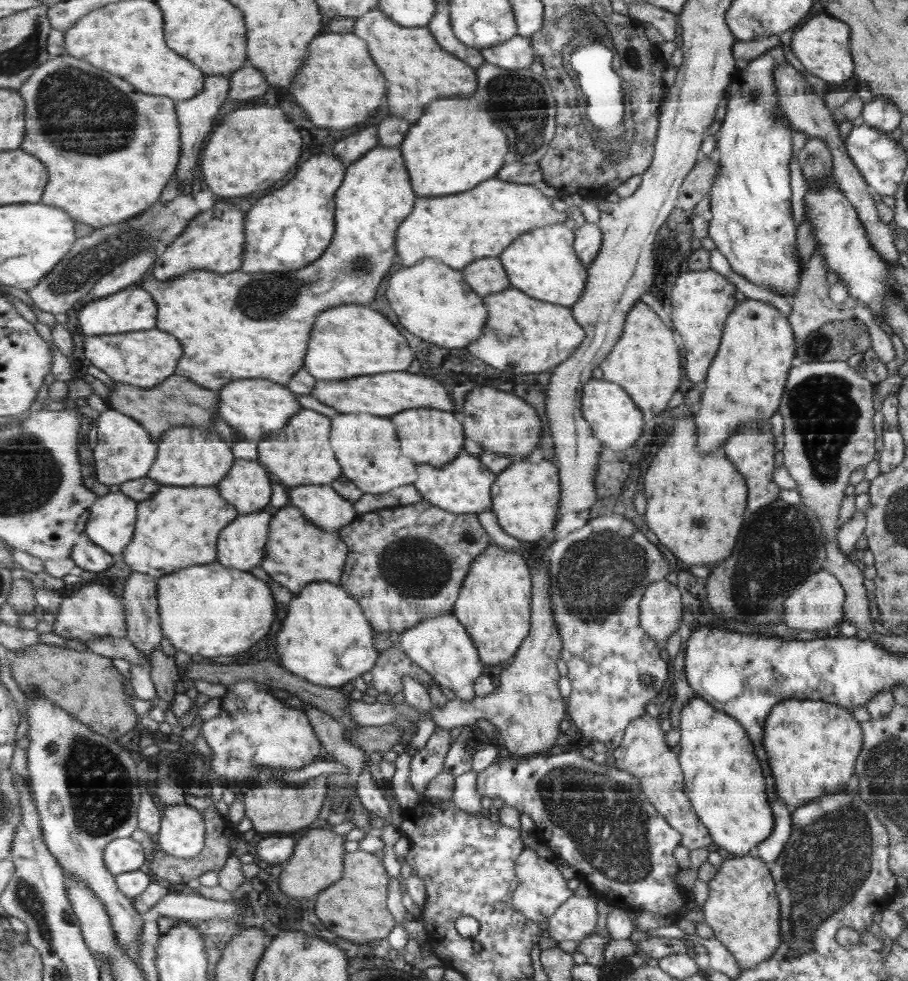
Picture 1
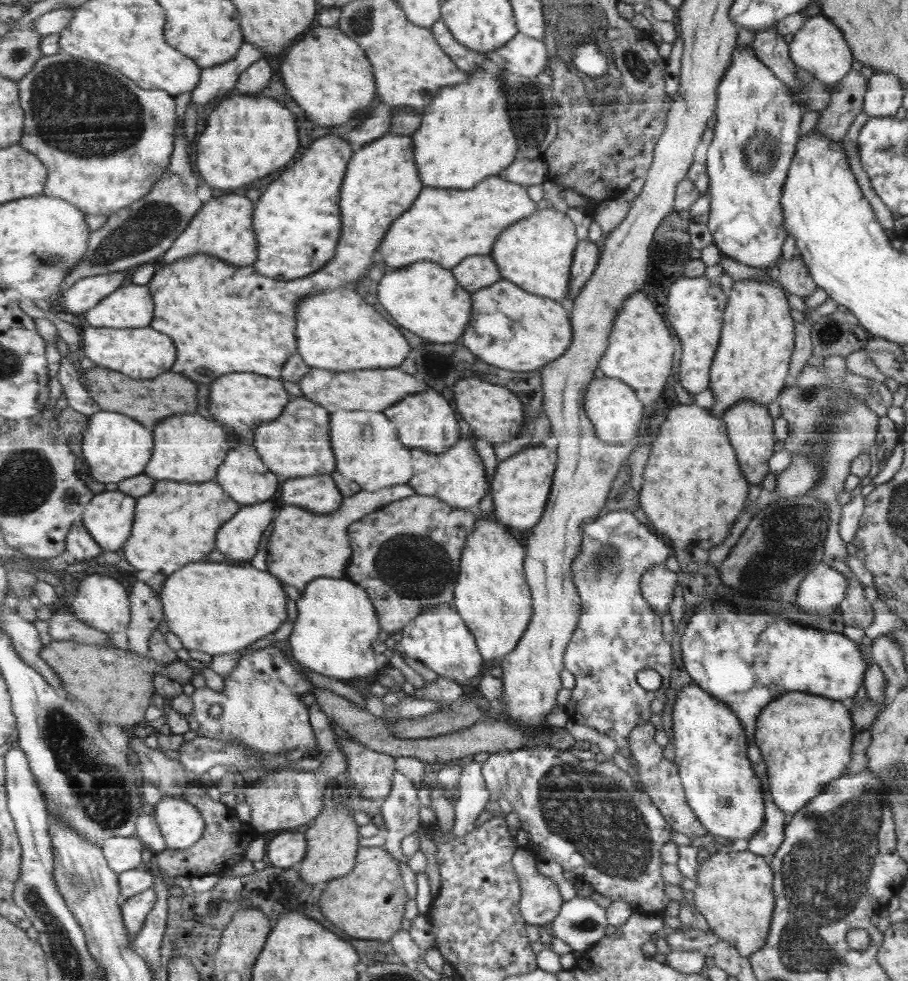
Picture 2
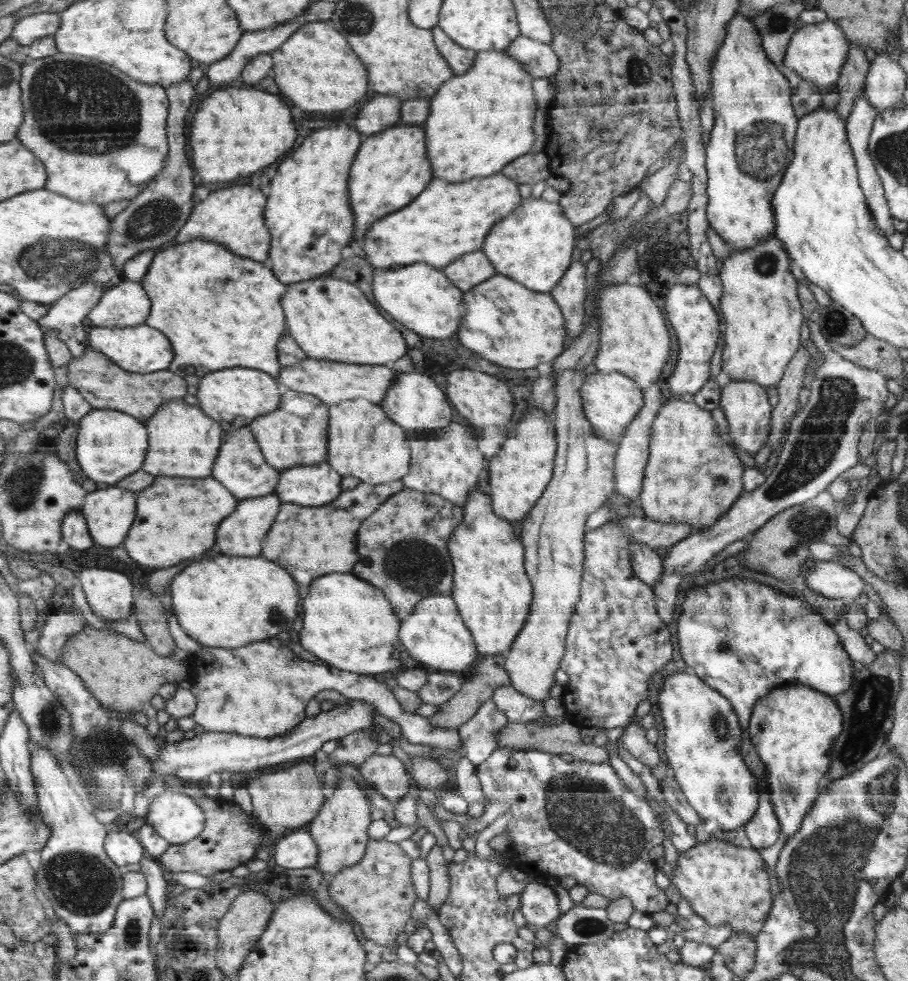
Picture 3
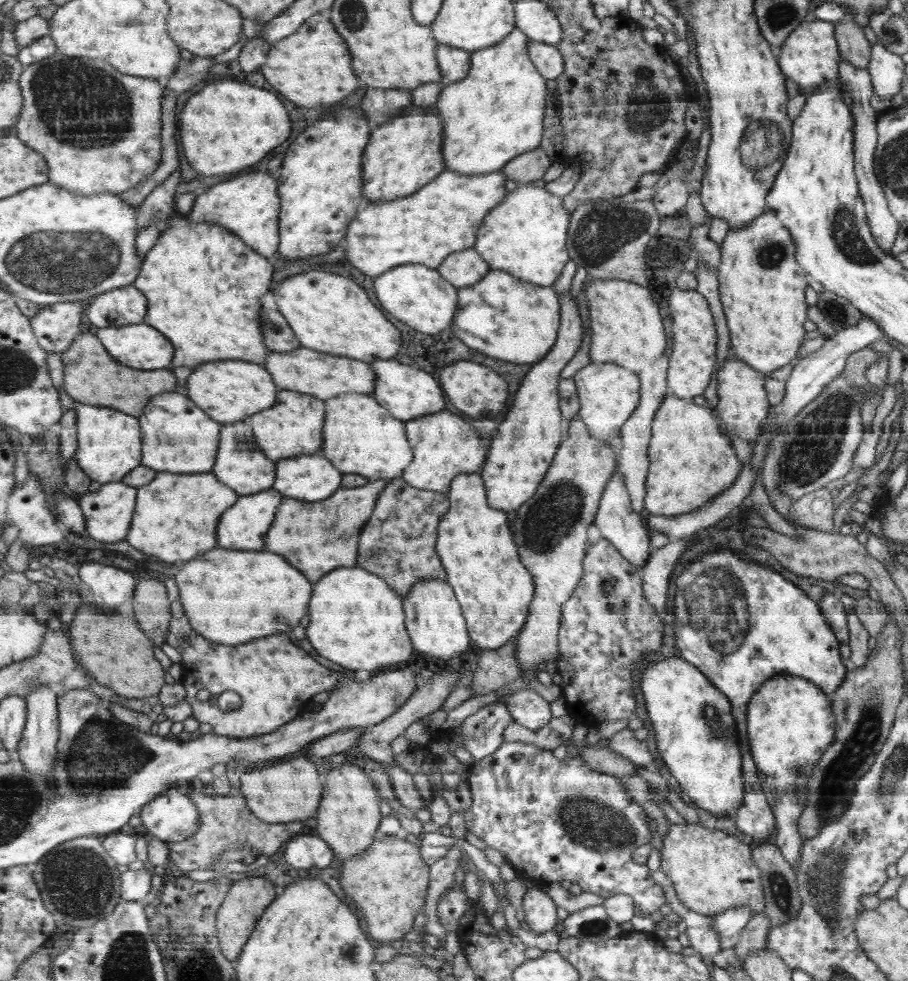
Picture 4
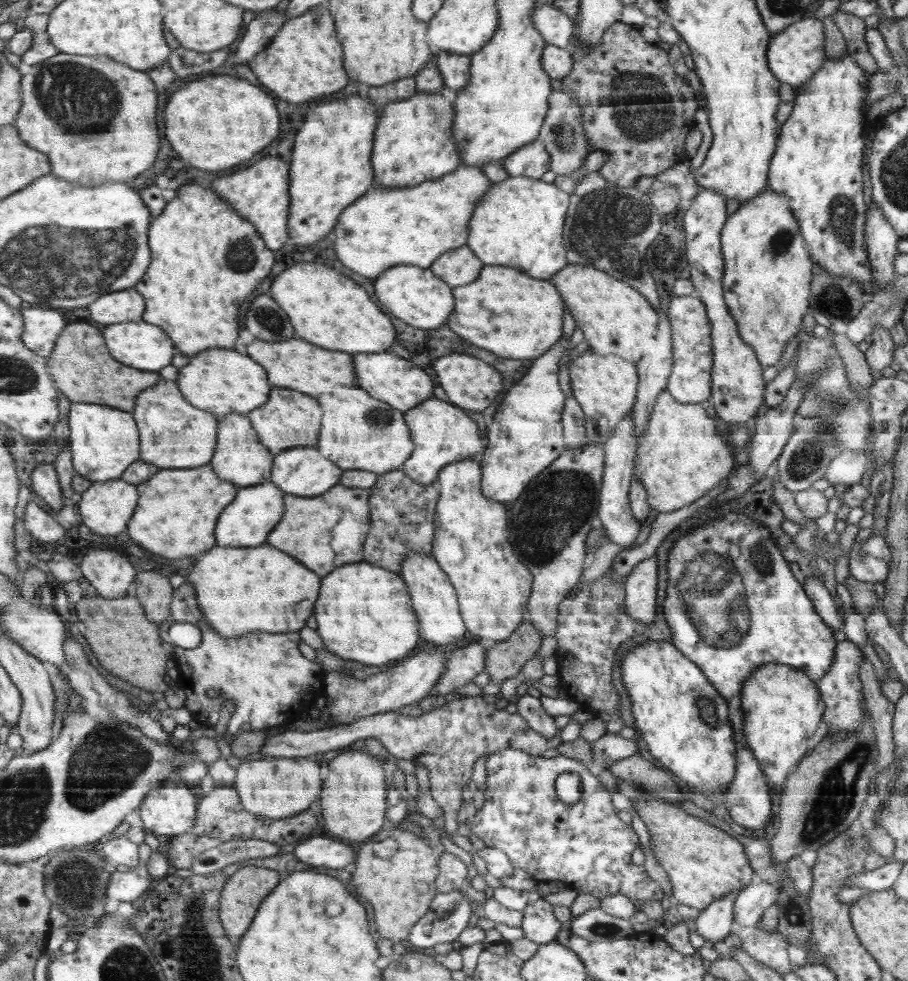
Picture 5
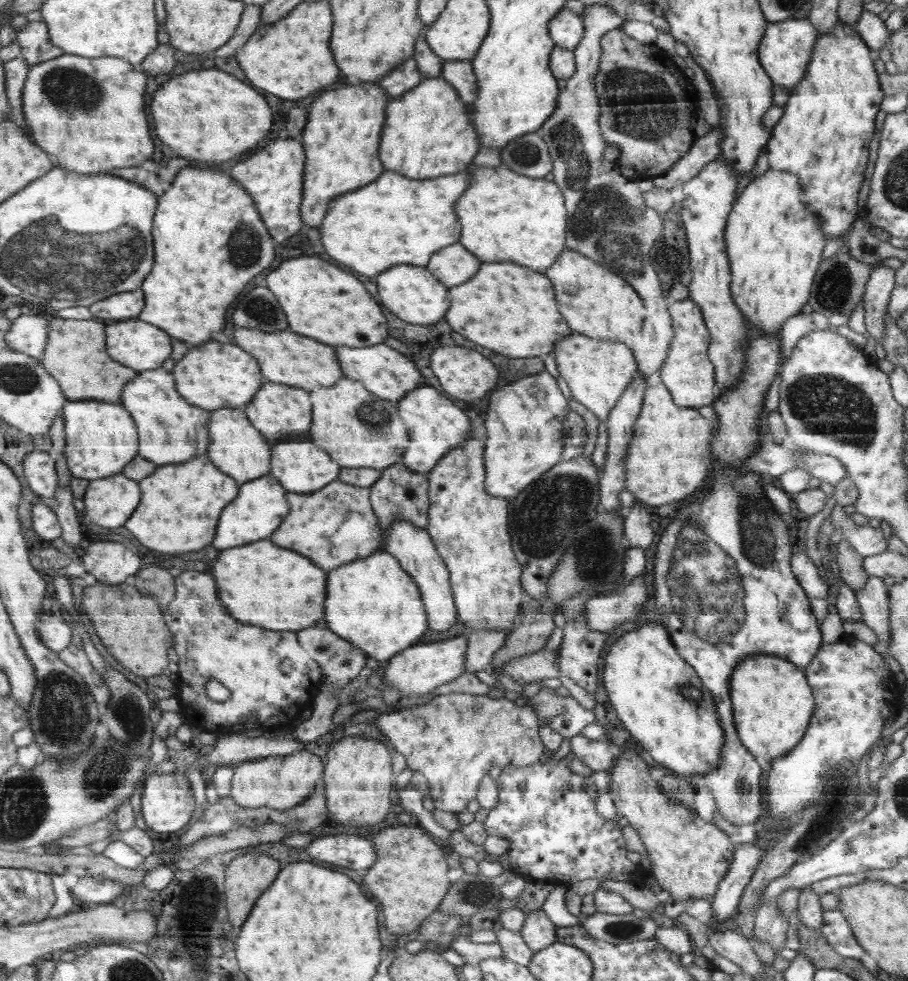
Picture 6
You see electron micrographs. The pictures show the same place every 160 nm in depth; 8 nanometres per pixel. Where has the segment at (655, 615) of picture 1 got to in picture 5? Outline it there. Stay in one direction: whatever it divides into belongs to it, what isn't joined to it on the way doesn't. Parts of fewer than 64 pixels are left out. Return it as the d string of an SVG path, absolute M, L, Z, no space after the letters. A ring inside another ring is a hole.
M628 412L615 428L615 435L605 441L603 446L606 457L606 467L603 471L603 496L600 500L600 512L597 517L602 521L602 527L607 532L609 542L625 545L632 549L642 522L636 520L630 504L630 490L635 475L635 458L638 456L638 440L635 432L634 412Z

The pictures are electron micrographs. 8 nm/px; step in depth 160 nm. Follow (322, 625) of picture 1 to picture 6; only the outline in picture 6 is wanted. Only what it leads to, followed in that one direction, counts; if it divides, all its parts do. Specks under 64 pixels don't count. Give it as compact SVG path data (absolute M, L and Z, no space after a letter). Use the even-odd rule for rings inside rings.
M384 549L331 571L323 626L357 646L368 657L389 660L426 632L426 611L418 586Z

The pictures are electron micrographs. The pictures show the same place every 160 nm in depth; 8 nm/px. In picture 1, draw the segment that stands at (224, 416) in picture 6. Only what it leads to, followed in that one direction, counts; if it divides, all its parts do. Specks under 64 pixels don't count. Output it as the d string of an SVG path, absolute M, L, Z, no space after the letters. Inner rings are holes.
M237 459L230 476L220 484L220 490L242 514L250 514L270 504L272 482L258 461Z

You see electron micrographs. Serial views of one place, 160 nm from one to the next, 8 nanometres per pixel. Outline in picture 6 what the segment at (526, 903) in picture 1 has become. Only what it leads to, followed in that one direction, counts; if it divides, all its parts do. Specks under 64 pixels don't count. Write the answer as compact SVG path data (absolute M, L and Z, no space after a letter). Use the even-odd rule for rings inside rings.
M541 908L526 916L519 934L533 953L551 947L558 940L557 927L548 920L548 916Z

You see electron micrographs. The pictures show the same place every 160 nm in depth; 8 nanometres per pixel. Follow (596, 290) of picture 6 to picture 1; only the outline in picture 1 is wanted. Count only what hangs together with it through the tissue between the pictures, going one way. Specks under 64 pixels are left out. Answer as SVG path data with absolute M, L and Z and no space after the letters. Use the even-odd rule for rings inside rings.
M640 301L627 315L623 335L603 363L603 379L621 385L644 412L661 415L666 410L672 394L676 392L682 376L680 352L672 340L672 331L656 316L656 312Z

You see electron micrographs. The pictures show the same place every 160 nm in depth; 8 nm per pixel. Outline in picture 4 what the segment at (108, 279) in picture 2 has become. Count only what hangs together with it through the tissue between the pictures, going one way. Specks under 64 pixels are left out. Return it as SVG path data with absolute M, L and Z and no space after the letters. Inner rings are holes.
M83 301L43 306L32 318L40 344L49 352L64 353L85 330L82 314L87 310Z

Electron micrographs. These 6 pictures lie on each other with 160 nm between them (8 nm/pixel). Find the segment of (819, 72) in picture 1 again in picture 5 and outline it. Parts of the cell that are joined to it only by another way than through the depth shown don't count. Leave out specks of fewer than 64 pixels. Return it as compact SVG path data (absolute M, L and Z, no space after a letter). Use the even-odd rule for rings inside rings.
M814 16L805 17L799 23L787 27L780 35L772 36L768 47L768 64L775 76L786 84L798 88L810 80L827 62L826 26Z

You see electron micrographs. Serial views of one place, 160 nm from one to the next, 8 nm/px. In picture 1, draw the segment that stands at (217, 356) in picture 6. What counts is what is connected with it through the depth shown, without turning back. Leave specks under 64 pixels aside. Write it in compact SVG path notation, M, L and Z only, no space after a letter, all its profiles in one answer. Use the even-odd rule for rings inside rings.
M269 378L235 380L222 390L220 415L239 436L250 441L262 441L271 431L279 431L300 409L300 404L291 389L284 388L275 381L270 382Z

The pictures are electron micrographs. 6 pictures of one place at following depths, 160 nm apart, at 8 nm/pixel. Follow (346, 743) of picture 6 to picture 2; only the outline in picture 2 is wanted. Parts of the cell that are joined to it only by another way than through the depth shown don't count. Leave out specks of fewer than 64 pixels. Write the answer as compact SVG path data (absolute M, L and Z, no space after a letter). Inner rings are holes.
M341 802L331 804L334 813L329 815L321 812L318 819L306 830L307 854L302 862L295 864L294 870L298 871L302 882L306 884L320 884L335 878L347 875L354 867L358 850L358 824L348 816L348 807Z

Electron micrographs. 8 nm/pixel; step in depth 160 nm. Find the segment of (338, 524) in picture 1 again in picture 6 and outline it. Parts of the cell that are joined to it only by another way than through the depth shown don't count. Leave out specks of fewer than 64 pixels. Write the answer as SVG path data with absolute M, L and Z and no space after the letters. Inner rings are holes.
M310 439L288 440L271 447L270 474L276 478L276 481L280 482L280 485L288 488L288 492L314 492L314 490L320 490L326 484L330 484L332 480L339 478L340 466L324 450L318 450L308 440Z

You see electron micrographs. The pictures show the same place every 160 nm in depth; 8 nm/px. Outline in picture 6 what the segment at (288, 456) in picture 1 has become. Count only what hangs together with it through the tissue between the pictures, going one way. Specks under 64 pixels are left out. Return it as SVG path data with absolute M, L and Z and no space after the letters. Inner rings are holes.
M269 382L260 387L255 398L246 405L246 411L251 423L264 434L270 446L274 447L280 442L308 438L314 418L314 408L310 404L311 393L307 389Z

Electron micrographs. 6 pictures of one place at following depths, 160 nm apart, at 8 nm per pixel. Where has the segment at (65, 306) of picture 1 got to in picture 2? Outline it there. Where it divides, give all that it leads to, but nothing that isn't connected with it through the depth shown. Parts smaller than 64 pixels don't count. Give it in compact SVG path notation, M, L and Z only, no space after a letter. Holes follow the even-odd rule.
M177 124L176 148L169 171L170 174L174 174L174 178L180 176L180 180L168 184L174 178L170 178L170 174L167 174L168 180L162 179L148 197L110 216L106 226L92 235L86 258L78 266L73 267L70 275L67 276L66 283L62 286L62 296L58 298L61 302L64 293L88 277L135 270L148 262L160 262L174 243L183 236L183 232L191 226L196 215L203 210L204 200L196 198L198 188L201 186L200 176L194 172L190 164L190 152L188 152L190 146L184 132L182 133L182 128L178 126L180 124ZM180 192L184 192L184 196L186 192L190 192L192 196L170 198L170 196L178 196Z

